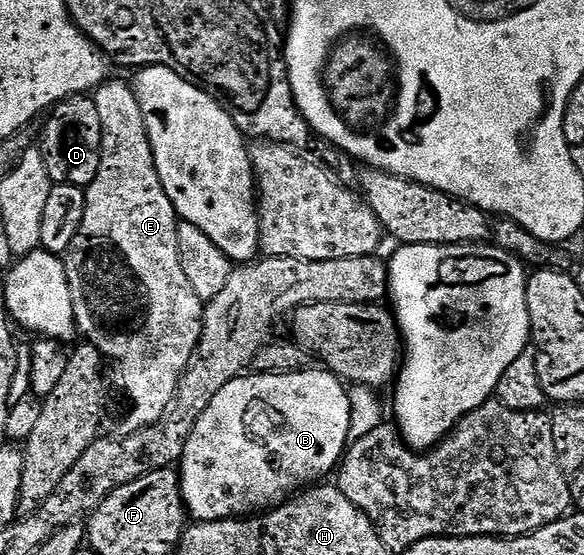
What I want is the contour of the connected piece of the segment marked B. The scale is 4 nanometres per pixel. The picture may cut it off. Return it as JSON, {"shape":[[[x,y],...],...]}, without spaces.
{"shape":[[[304,369],[285,373],[284,375],[265,375],[262,373],[244,373],[239,378],[229,381],[217,397],[201,413],[189,441],[185,445],[185,453],[181,460],[181,482],[183,484],[183,504],[187,506],[187,514],[192,520],[208,523],[209,521],[221,521],[222,519],[246,519],[260,513],[266,513],[287,502],[288,498],[296,493],[318,484],[327,474],[334,472],[340,466],[351,439],[351,396],[349,387],[338,375],[326,369],[311,371]]]}

